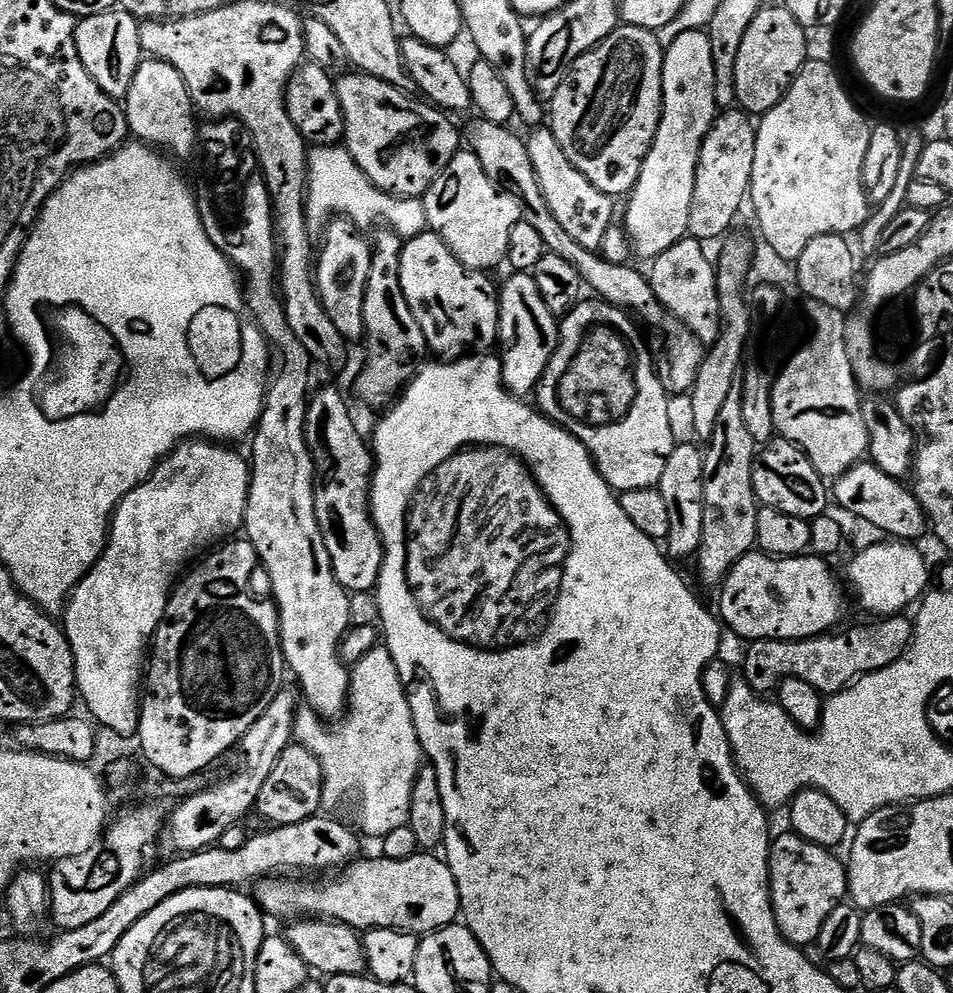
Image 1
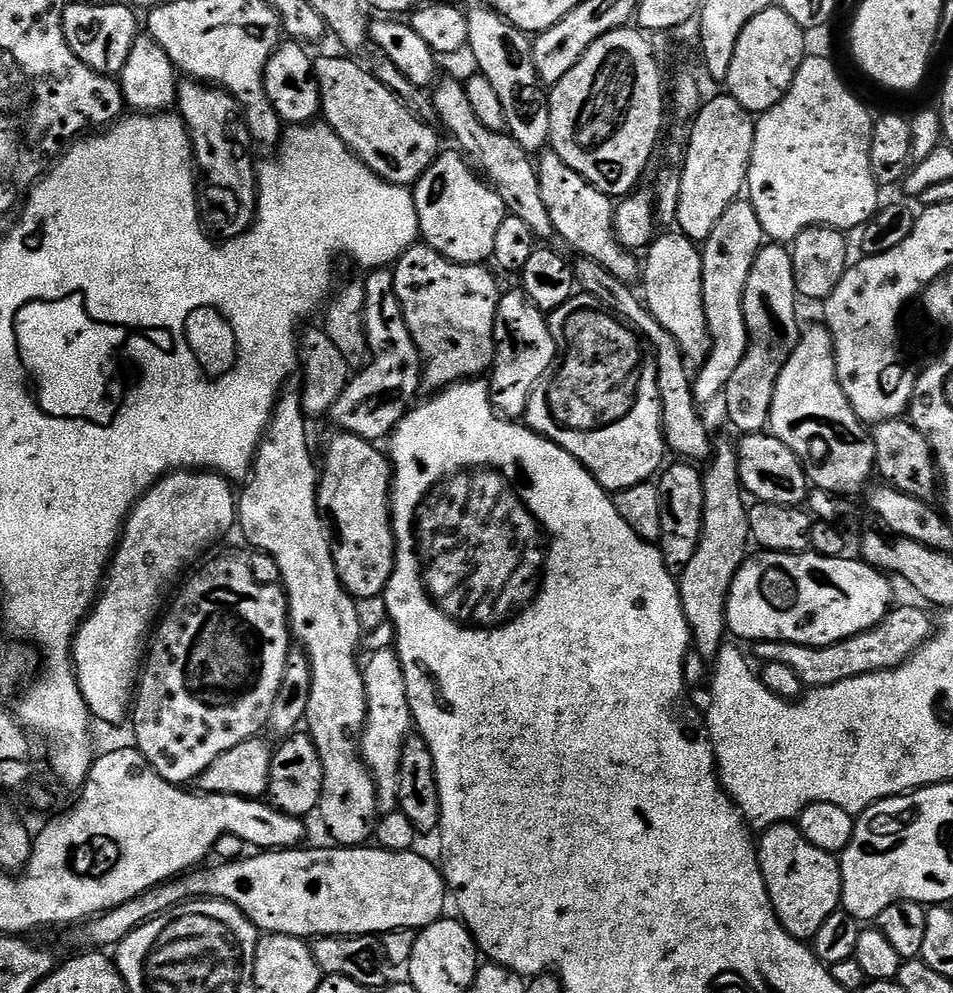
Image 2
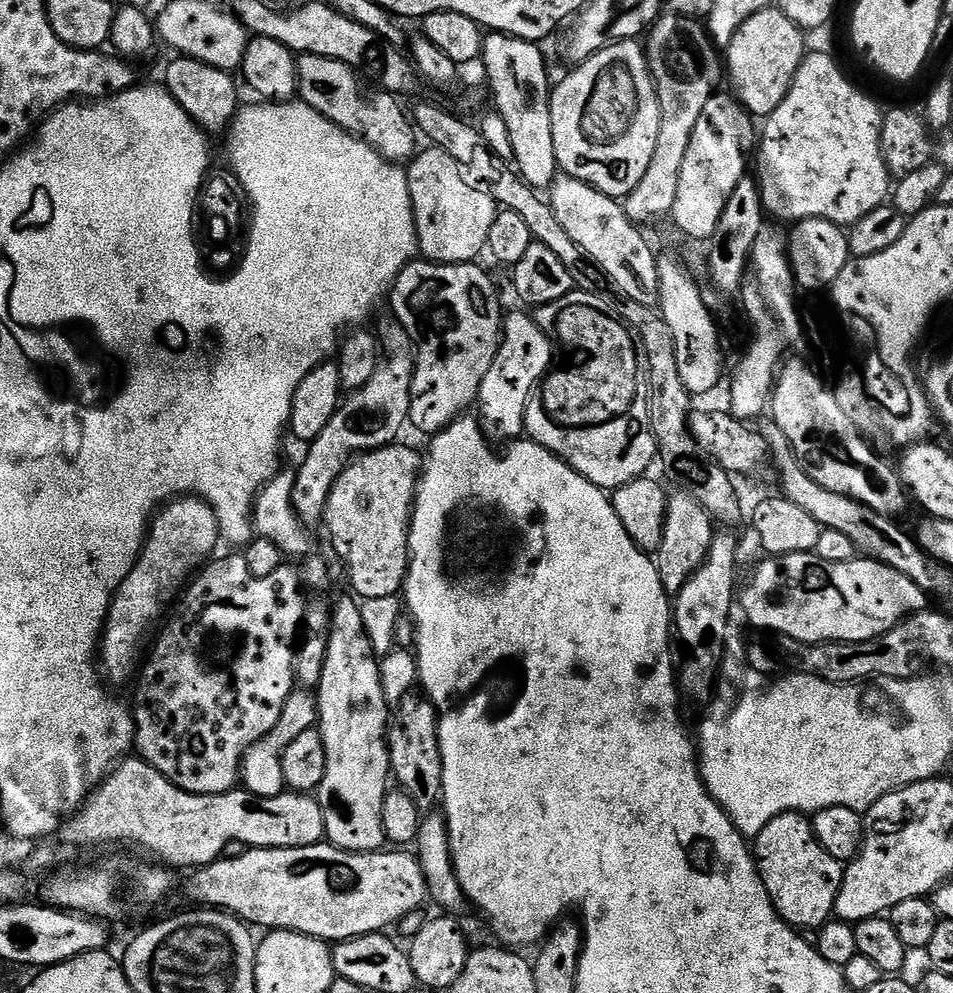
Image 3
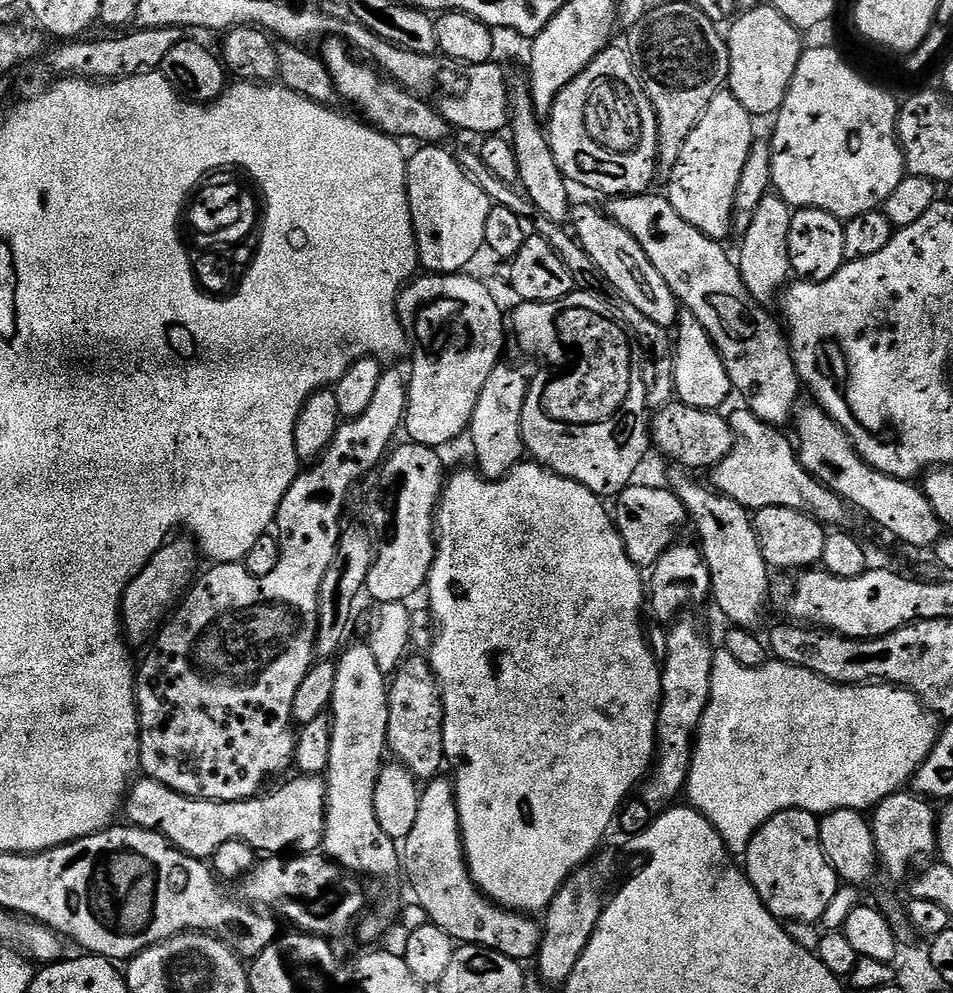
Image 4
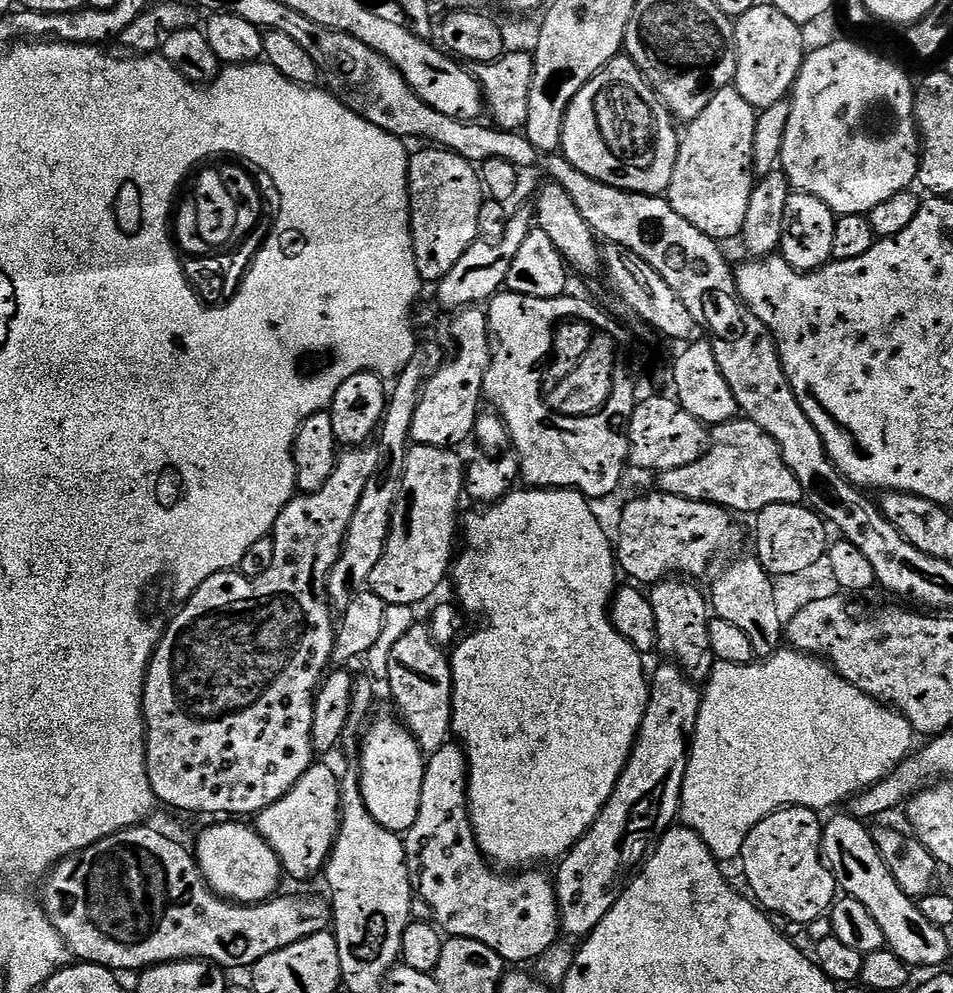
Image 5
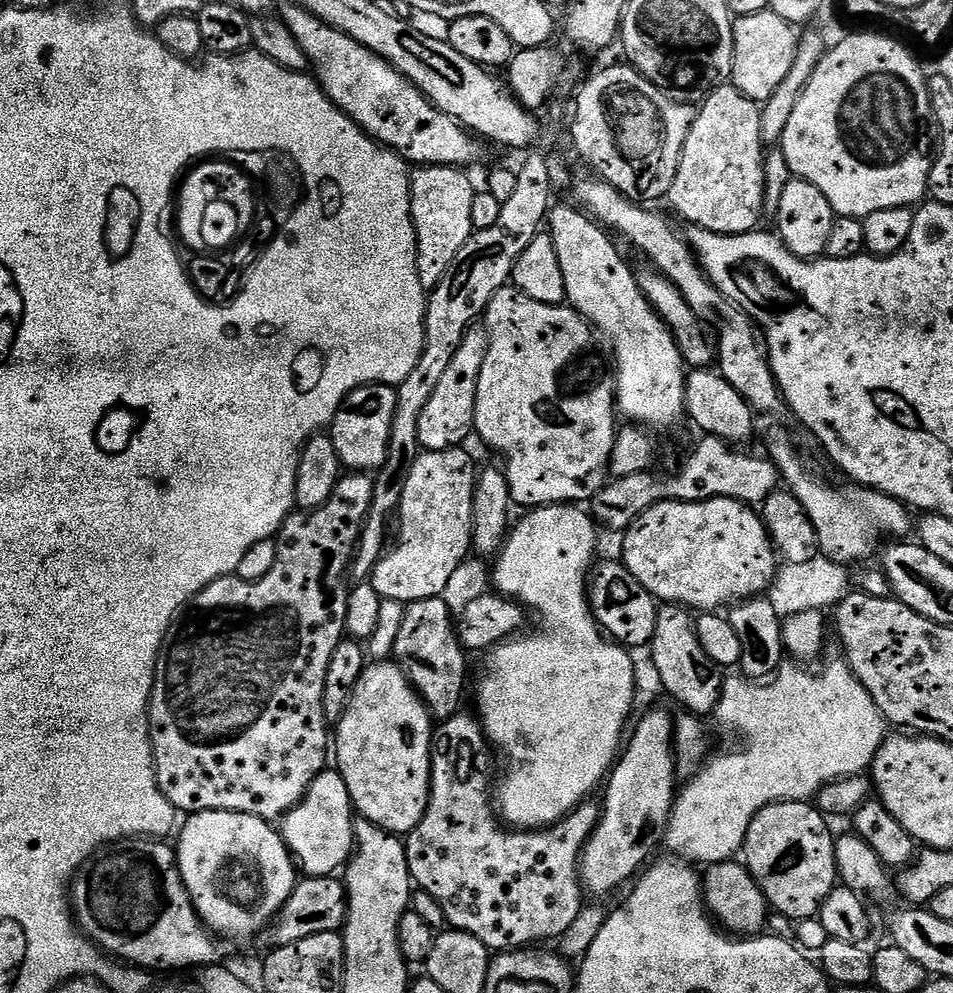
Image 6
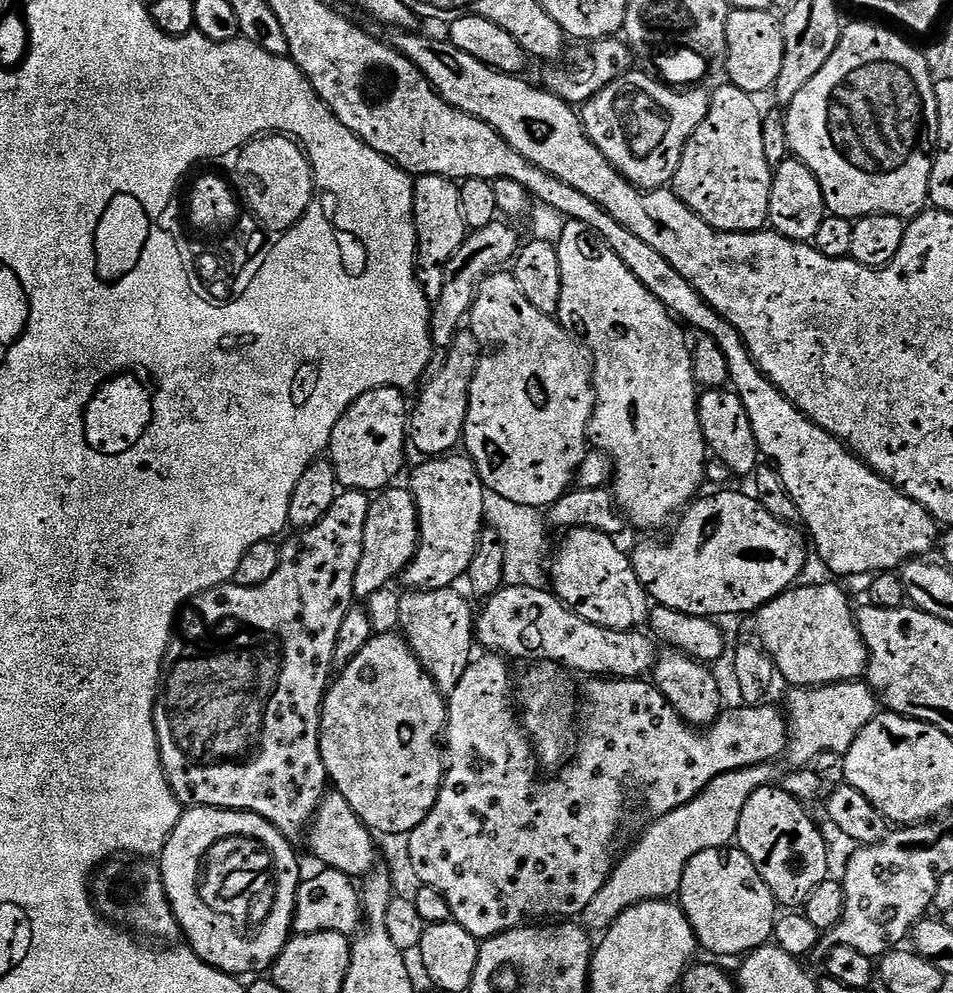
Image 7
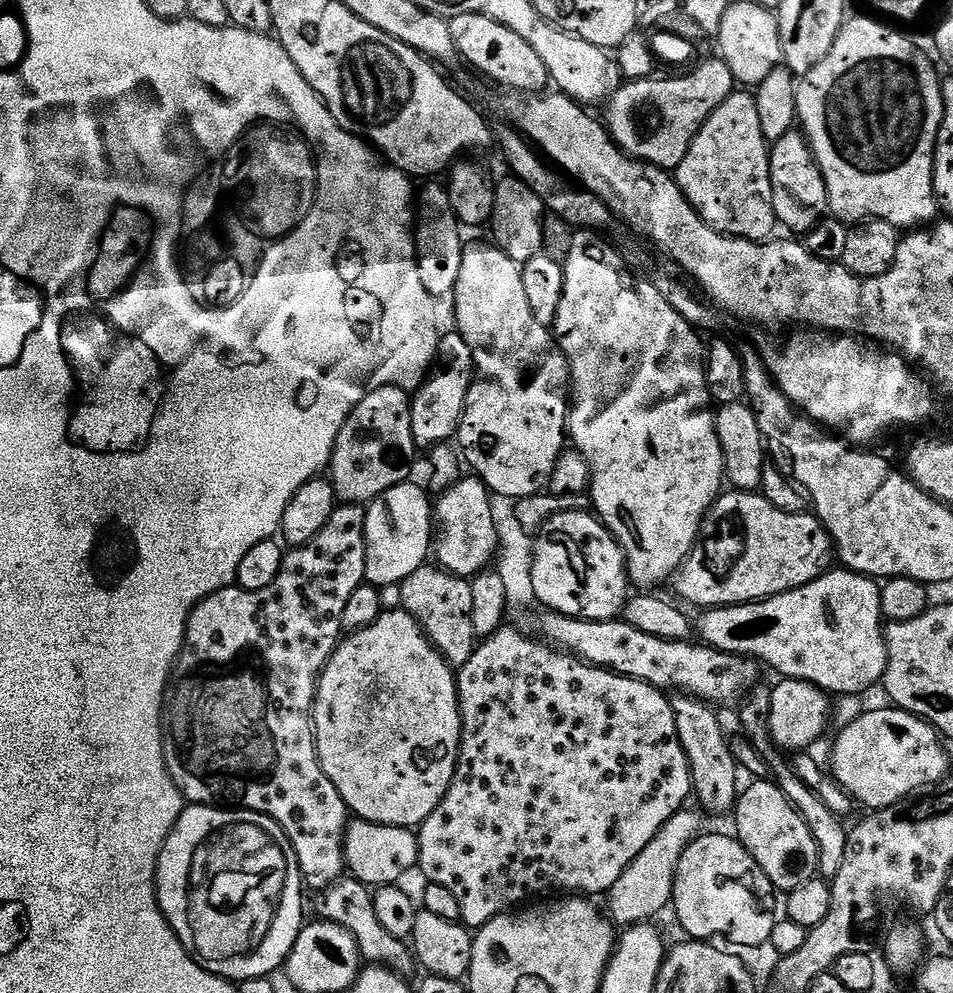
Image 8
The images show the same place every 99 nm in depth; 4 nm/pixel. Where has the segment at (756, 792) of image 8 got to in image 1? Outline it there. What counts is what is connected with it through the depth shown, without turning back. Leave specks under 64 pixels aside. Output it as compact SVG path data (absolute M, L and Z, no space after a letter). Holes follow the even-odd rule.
M795 834L780 836L771 841L768 853L768 883L772 886L772 909L778 930L792 944L815 945L826 918L849 895L848 870L835 851L814 846Z

